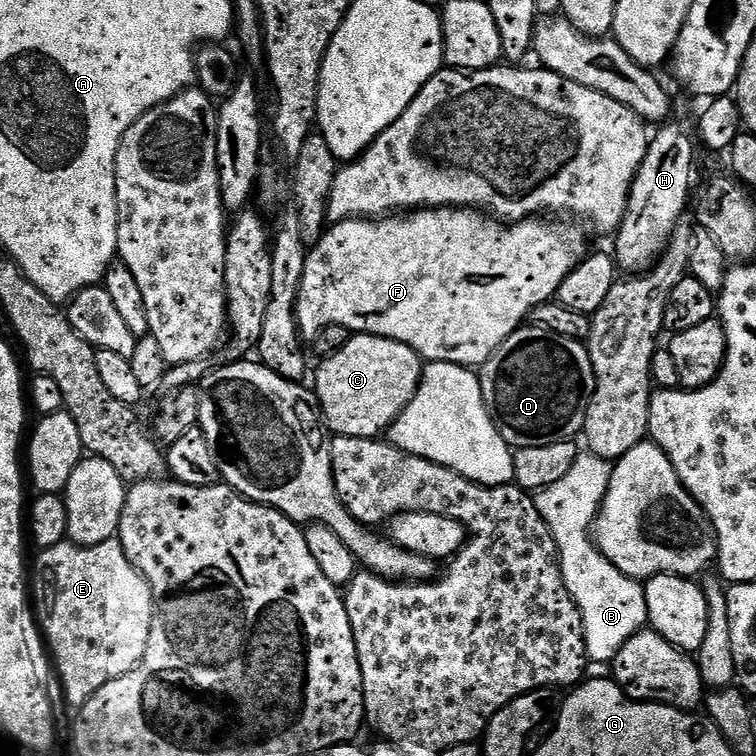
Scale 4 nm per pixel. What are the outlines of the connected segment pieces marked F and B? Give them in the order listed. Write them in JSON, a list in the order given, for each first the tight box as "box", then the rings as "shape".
[{"box":[296,208,589,369],"shape":[[[421,208],[409,211],[407,214],[389,214],[383,218],[357,218],[341,220],[333,223],[325,231],[317,244],[311,245],[306,258],[306,274],[302,278],[302,286],[296,303],[296,317],[300,327],[300,335],[305,341],[315,341],[321,328],[337,324],[346,326],[353,334],[365,336],[381,336],[387,340],[397,340],[410,346],[420,355],[421,361],[437,364],[461,364],[463,368],[475,369],[495,354],[498,346],[510,338],[531,317],[538,306],[549,303],[555,297],[558,286],[562,286],[562,278],[570,274],[589,255],[588,240],[579,228],[579,223],[563,224],[560,218],[529,218],[504,223],[491,215],[475,208]]]},{"box":[534,454,648,680],"shape":[[[582,454],[567,472],[566,478],[554,482],[554,486],[543,488],[534,496],[538,512],[545,519],[557,544],[566,590],[570,590],[570,598],[574,598],[582,614],[589,658],[586,676],[590,680],[612,679],[612,659],[618,650],[622,650],[622,646],[626,646],[626,642],[630,642],[630,638],[634,638],[634,634],[645,631],[648,624],[644,584],[622,574],[622,570],[610,563],[596,547],[596,515],[606,498],[611,477],[612,464],[609,461]]]}]

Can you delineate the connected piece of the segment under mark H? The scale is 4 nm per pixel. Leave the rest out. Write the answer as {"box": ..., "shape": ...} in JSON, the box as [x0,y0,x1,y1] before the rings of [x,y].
{"box":[614,123,696,274],"shape":[[[665,123],[655,129],[648,141],[648,153],[628,195],[626,214],[614,233],[616,267],[624,274],[639,274],[656,265],[668,249],[676,227],[685,219],[688,195],[692,192],[692,167],[696,148],[692,136],[680,124]]]}

